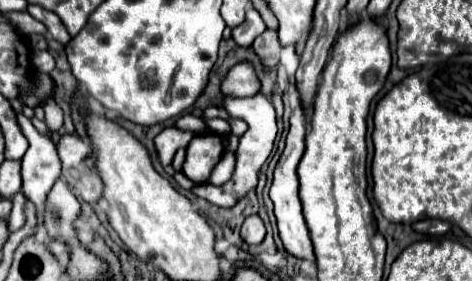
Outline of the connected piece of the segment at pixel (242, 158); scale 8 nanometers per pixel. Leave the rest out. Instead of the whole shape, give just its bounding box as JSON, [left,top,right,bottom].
[191,94,277,208]

